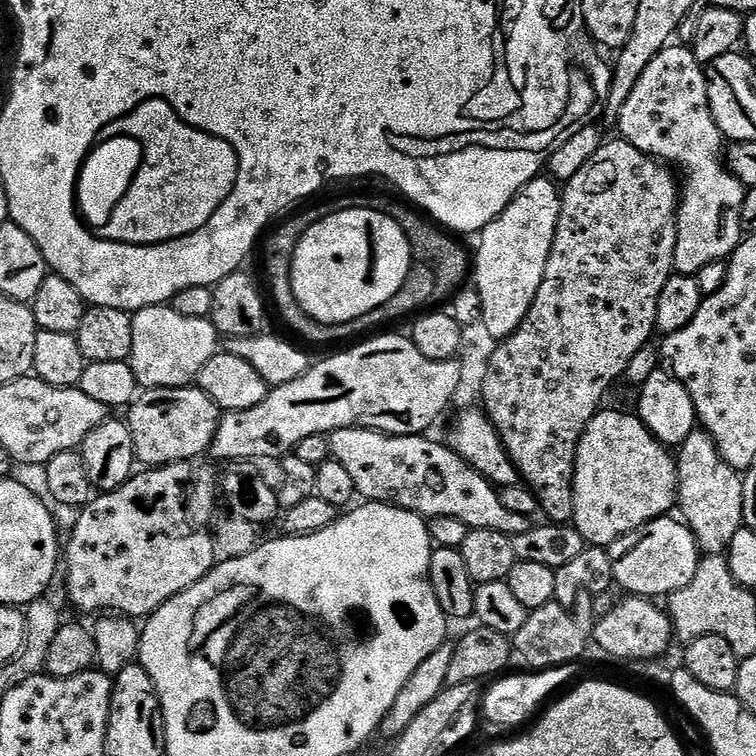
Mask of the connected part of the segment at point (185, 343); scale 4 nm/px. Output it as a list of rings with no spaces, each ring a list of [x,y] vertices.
[[[171,306],[143,308],[132,316],[134,346],[130,363],[141,389],[187,388],[198,378],[202,366],[218,351],[218,333],[211,319],[185,318]]]

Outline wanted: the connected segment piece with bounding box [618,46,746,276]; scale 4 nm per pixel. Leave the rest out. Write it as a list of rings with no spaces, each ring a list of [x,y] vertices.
[[[676,47],[663,48],[654,58],[654,62],[650,62],[650,66],[642,70],[638,84],[631,91],[630,98],[626,98],[626,106],[622,106],[618,127],[620,127],[619,135],[630,146],[684,171],[680,189],[680,207],[676,210],[678,238],[674,246],[674,262],[675,271],[679,275],[695,276],[702,270],[702,266],[710,266],[710,262],[727,261],[740,245],[742,239],[740,215],[746,189],[744,183],[733,172],[728,171],[722,159],[726,141],[718,130],[708,105],[708,78],[705,65],[697,62],[691,47]]]

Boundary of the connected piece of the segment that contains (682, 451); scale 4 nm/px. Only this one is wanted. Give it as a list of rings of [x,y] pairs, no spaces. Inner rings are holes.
[[[697,430],[682,442],[676,456],[676,502],[679,519],[694,534],[701,553],[727,553],[734,534],[744,523],[744,476],[724,461],[710,434]]]

